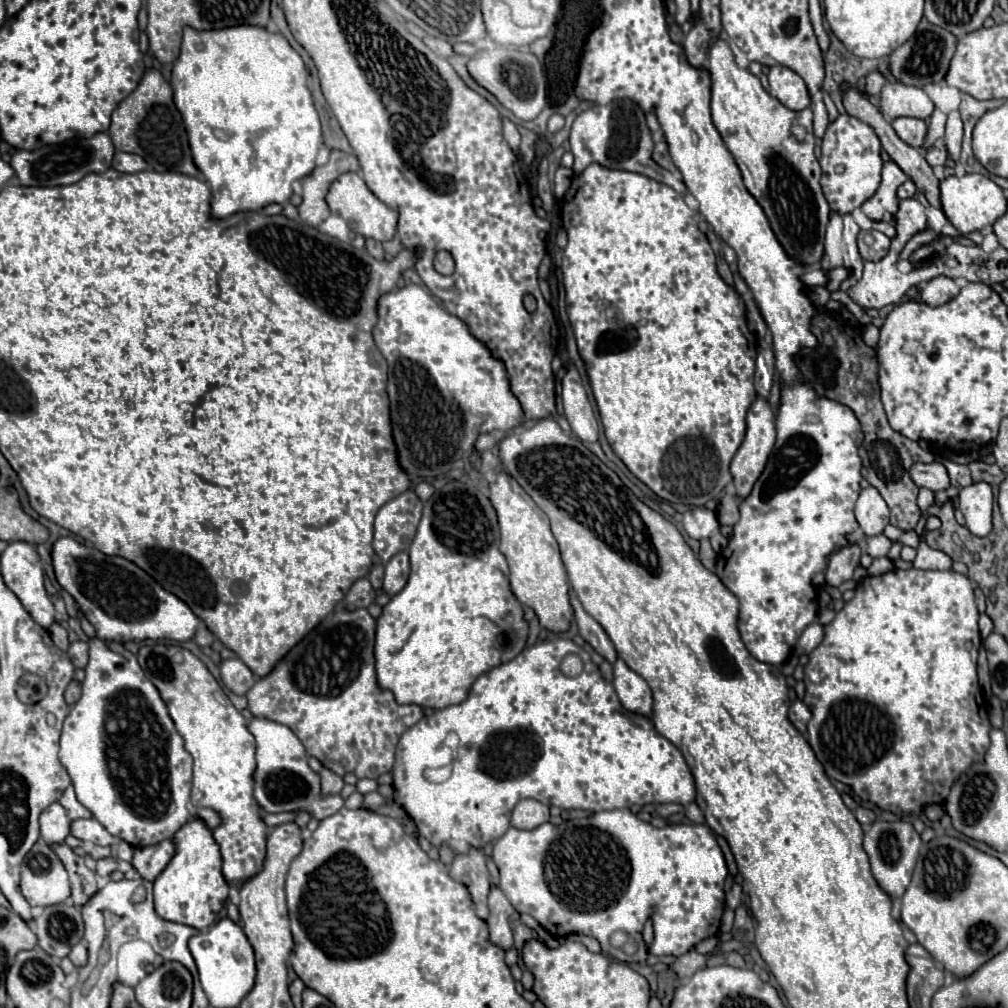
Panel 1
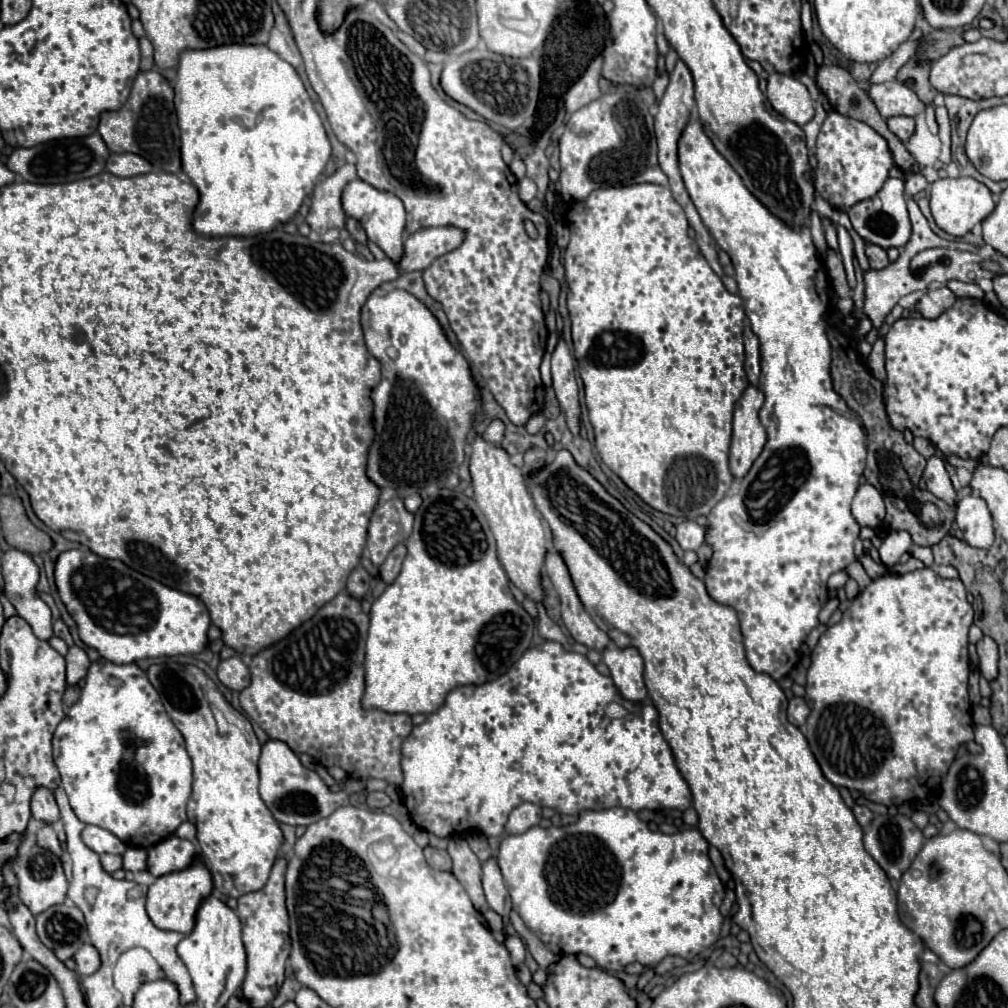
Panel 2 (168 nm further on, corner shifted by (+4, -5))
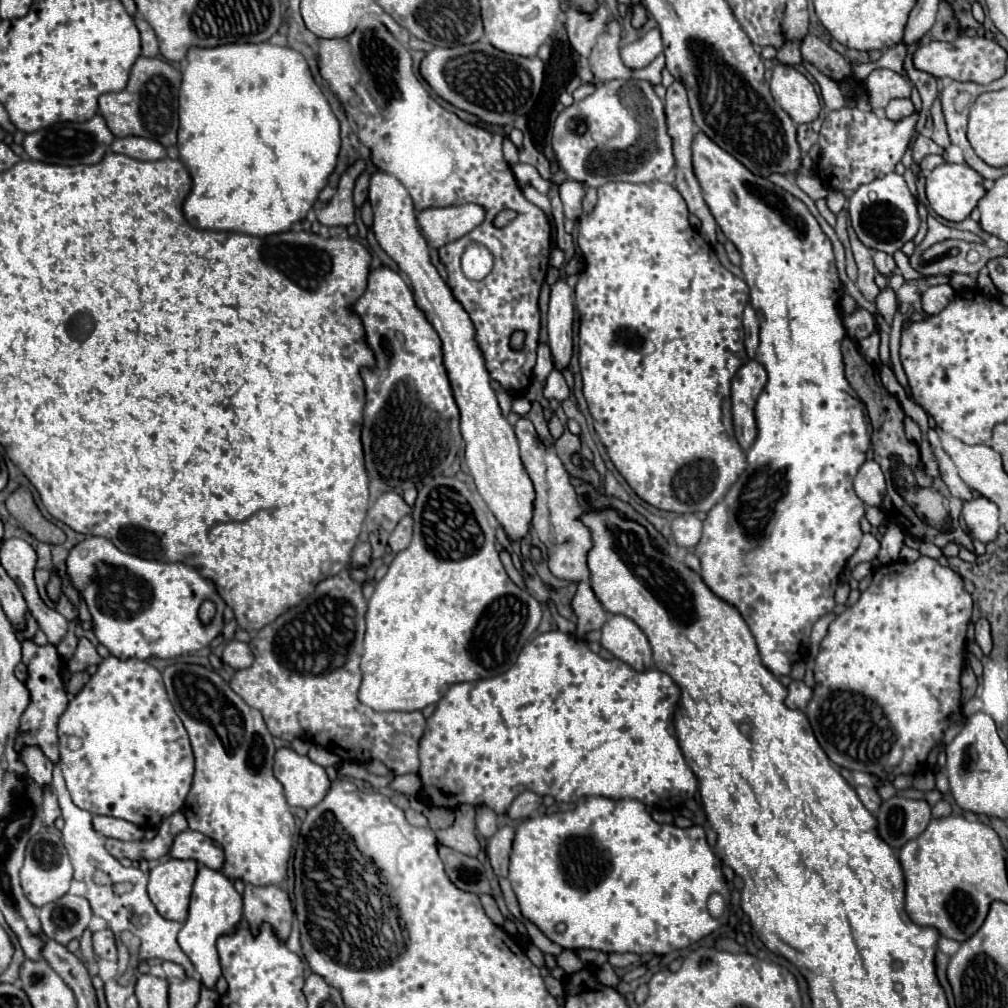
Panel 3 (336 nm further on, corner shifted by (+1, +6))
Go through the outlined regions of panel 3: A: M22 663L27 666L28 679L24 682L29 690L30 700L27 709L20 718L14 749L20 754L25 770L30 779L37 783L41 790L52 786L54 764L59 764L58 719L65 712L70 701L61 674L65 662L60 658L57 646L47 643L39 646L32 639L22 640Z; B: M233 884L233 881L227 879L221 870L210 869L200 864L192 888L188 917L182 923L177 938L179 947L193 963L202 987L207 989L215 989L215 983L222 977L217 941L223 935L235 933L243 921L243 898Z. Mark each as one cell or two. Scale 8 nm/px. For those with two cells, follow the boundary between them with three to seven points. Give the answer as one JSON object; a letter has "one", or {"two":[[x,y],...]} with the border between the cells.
{"A":{"two":[[20,754],[26,746],[33,745],[53,764]]},"B":"one"}

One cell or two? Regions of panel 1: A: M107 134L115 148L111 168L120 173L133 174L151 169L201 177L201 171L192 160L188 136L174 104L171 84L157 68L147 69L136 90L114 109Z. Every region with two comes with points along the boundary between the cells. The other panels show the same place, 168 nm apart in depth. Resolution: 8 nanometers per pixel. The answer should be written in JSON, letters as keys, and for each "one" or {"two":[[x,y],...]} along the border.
{"A":{"two":[[115,150],[137,154],[148,168]]}}

